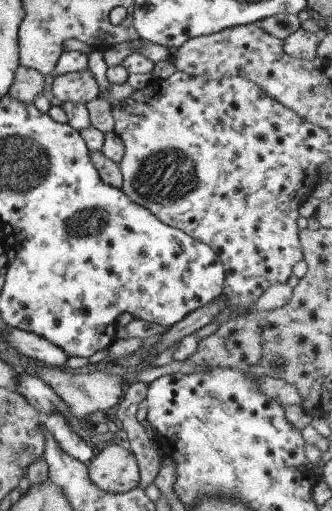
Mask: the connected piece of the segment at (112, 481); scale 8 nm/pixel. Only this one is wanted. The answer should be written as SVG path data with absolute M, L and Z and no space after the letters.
M106 443L94 451L87 476L93 486L106 493L124 493L138 486L139 469L130 450Z

